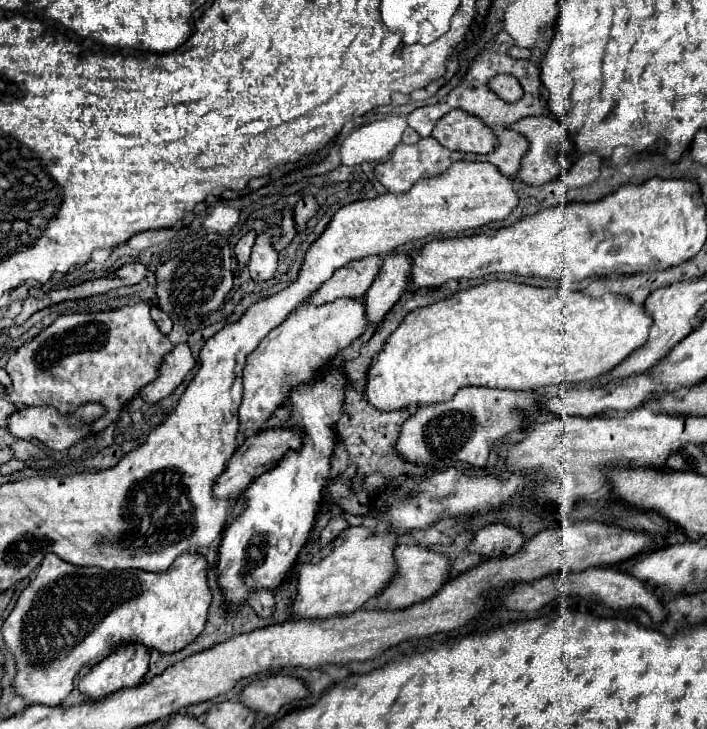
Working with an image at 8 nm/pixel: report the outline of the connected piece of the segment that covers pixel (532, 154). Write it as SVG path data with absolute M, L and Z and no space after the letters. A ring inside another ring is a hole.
M526 116L520 120L520 134L526 136L528 140L528 152L524 156L524 162L522 162L522 168L518 172L518 178L526 184L544 184L552 178L556 178L562 170L566 170L576 158L576 150L568 144L568 138L566 138L566 130L564 126L552 118L552 116Z

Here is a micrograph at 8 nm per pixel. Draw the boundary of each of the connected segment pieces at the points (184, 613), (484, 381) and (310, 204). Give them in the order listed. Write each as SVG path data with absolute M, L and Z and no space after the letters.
M200 552L180 554L172 566L160 574L144 570L78 568L60 560L56 554L46 554L36 578L22 590L16 606L2 624L4 646L16 660L12 692L28 704L60 706L72 692L76 674L82 668L92 668L118 644L140 642L160 652L182 650L204 630L210 604L212 590L208 586L208 560Z
M494 280L406 314L374 358L364 394L376 410L392 412L408 406L448 402L462 386L540 390L546 386L578 384L612 370L632 350L640 348L648 338L650 324L652 320L642 306L632 304L624 296L604 294L600 300L594 300L582 292L568 292L564 288L536 288Z
M302 196L302 200L298 200L296 208L294 208L294 220L296 220L296 228L298 232L302 232L306 228L308 218L312 218L318 210L318 202L314 196Z

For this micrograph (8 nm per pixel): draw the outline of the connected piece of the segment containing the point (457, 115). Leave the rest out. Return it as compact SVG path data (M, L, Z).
M450 110L440 122L436 122L432 136L451 151L490 154L498 148L498 136L494 130L464 110Z

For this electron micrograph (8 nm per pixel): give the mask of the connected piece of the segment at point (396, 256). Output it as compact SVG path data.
M392 252L384 258L376 282L364 294L364 298L368 298L368 318L372 318L374 326L382 322L384 314L400 300L402 292L412 286L412 280L408 278L410 270L412 256L406 252Z

